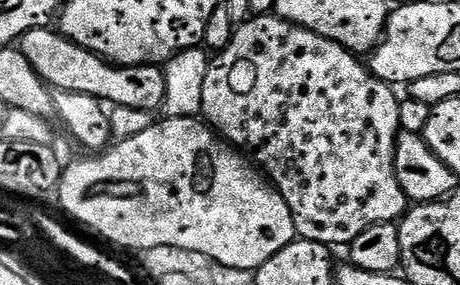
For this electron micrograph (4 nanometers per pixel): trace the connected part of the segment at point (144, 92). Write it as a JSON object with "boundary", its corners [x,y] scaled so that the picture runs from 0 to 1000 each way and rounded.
{"boundary":[[[111,95],[65,105],[41,144],[52,200],[74,232],[98,295],[133,323],[196,330],[243,372],[283,372],[283,386],[317,386],[346,396],[361,344],[361,274],[354,235],[337,225],[302,225],[274,239],[235,221],[222,196],[207,196],[170,161],[159,140],[130,123]]]}

